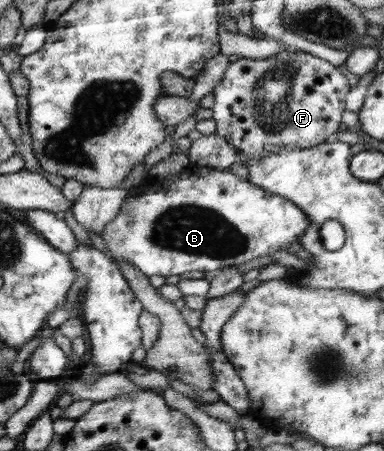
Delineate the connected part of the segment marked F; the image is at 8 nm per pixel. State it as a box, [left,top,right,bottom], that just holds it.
[212,50,348,157]

